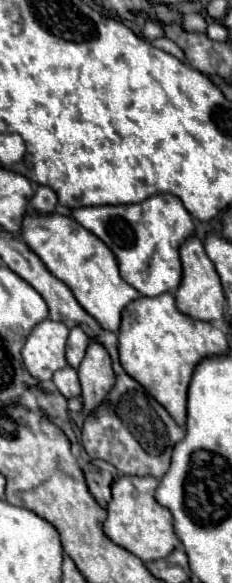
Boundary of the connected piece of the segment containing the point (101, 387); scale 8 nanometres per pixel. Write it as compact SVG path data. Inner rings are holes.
M89 344L87 354L79 366L79 380L83 390L83 414L89 416L107 398L107 392L111 392L111 388L115 386L111 358L101 344Z

